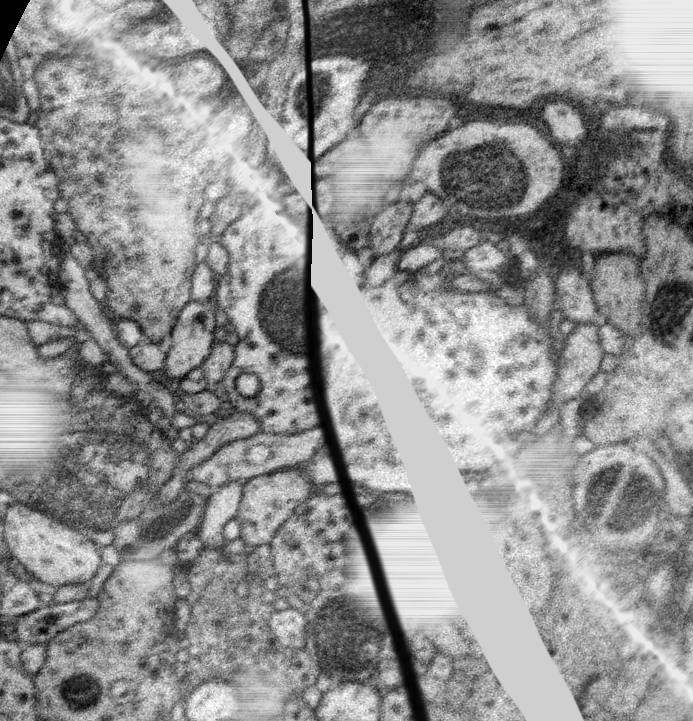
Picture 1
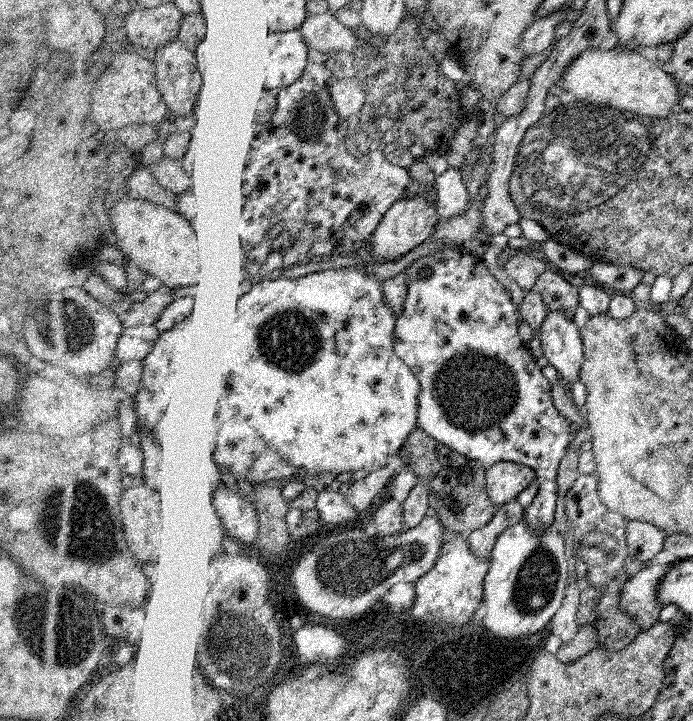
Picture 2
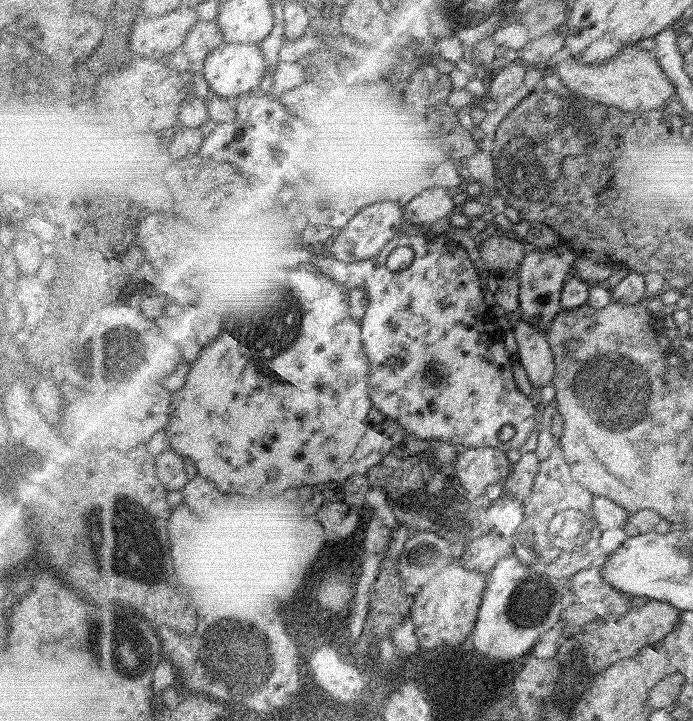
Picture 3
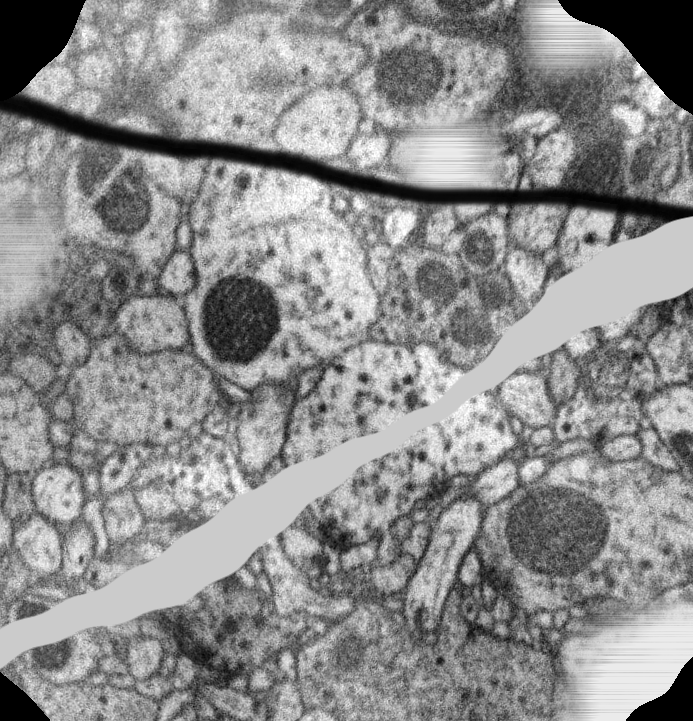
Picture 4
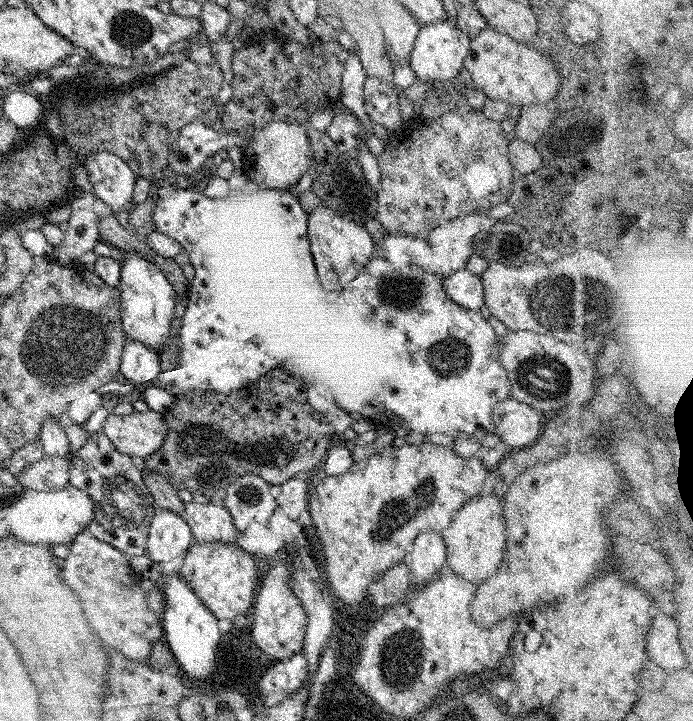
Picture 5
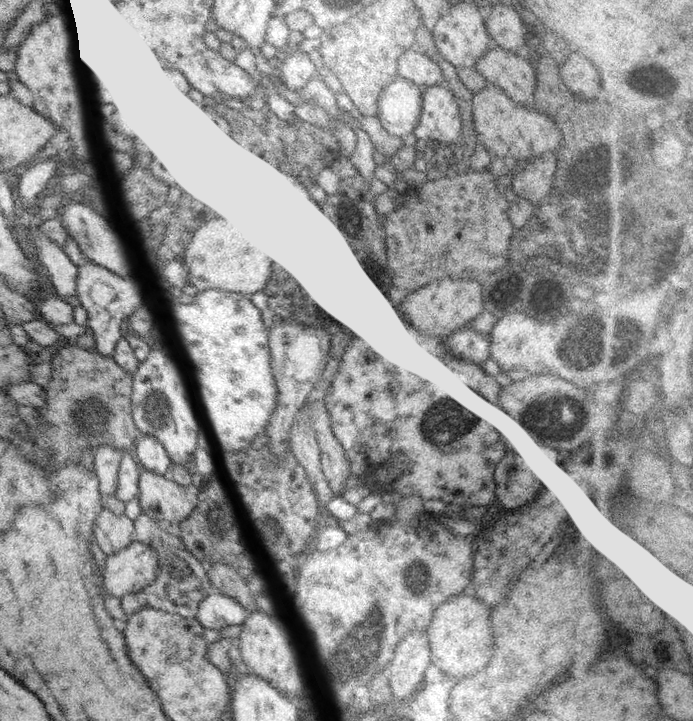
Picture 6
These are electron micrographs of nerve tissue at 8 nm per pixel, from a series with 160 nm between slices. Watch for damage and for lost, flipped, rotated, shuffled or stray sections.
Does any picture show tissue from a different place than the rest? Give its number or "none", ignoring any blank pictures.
none

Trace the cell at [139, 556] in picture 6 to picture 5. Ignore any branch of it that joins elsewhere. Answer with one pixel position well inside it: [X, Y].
[53, 517]

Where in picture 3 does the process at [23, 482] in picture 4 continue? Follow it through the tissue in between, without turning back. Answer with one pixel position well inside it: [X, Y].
[208, 36]

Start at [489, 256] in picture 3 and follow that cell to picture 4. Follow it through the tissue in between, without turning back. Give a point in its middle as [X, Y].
[392, 580]

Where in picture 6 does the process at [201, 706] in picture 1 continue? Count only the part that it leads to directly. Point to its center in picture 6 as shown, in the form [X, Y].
[297, 69]

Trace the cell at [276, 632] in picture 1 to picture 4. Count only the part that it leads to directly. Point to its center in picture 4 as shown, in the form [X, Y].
[125, 520]

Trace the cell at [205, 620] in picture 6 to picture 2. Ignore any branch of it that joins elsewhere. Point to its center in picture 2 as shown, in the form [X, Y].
[483, 393]

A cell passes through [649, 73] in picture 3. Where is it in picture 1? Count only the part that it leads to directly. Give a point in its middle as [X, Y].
[55, 553]

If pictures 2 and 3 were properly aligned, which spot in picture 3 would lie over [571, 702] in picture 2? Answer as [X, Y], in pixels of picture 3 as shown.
[578, 706]

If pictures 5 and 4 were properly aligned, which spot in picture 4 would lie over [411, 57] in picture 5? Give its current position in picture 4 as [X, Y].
[97, 495]

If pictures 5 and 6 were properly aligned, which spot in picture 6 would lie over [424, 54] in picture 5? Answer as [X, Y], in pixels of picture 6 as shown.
[426, 100]

